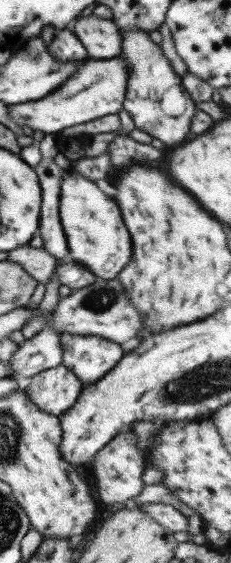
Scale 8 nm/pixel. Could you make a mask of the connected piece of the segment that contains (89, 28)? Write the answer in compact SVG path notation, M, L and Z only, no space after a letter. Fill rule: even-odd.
M85 16L74 23L73 32L82 42L91 59L112 59L121 54L120 28L112 20Z

